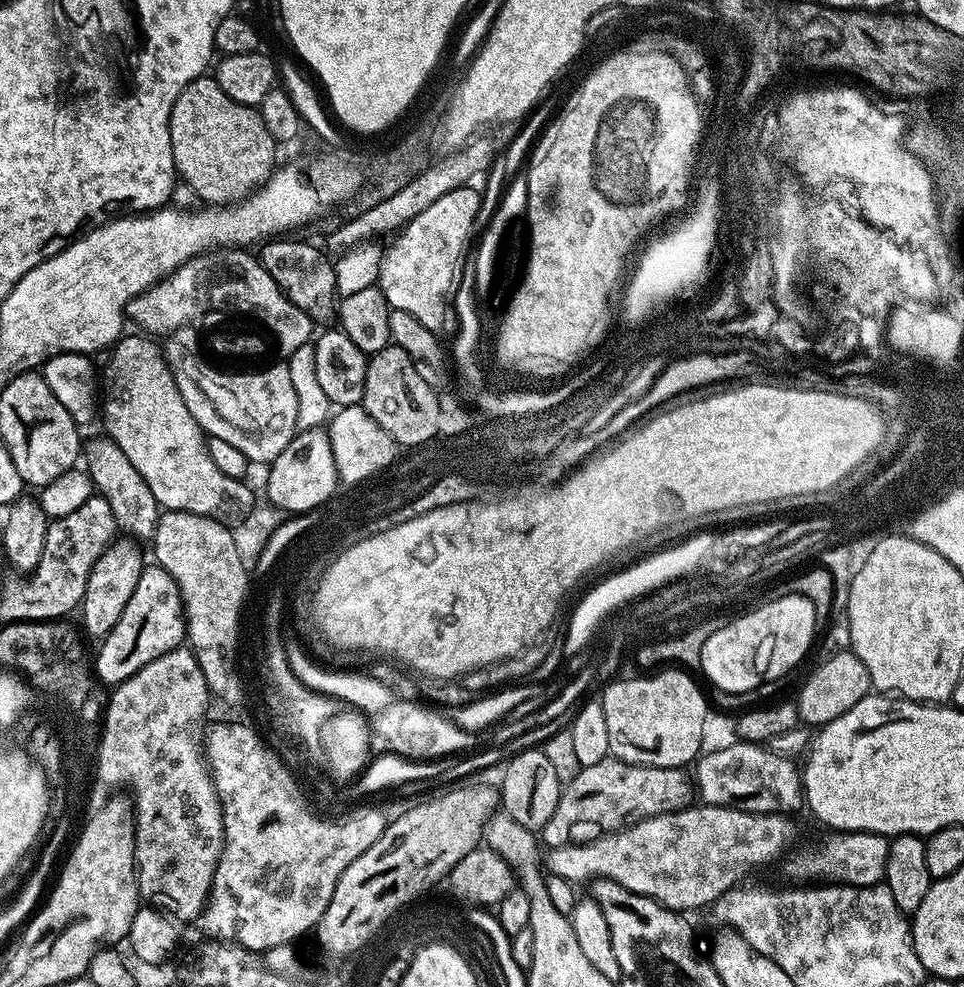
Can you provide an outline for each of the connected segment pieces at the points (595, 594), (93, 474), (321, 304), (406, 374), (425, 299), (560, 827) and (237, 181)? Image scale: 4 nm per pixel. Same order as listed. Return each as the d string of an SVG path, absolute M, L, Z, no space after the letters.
M702 532L674 548L658 552L642 561L635 561L631 566L619 569L618 573L598 583L579 602L570 618L564 638L564 654L569 656L585 651L596 630L605 623L604 612L610 610L614 604L618 604L620 600L624 600L626 596L638 592L638 590L652 588L654 584L660 584L666 578L672 578L676 574L690 570L692 566L696 566L696 562L702 556L706 556L706 552L710 552L710 548L712 548L712 532Z
M100 434L97 440L92 440L89 444L87 441L87 443L83 445L82 464L89 478L92 480L93 489L95 489L102 498L106 498L106 502L110 502L110 510L116 519L117 529L129 537L139 538L144 542L151 541L156 526L156 520L159 519L162 512L156 503L154 494L150 494L150 486L146 486L146 478L142 478L142 474L138 474L138 470L134 470L130 458L126 458L126 454L122 454L122 450L118 450L116 443L109 440L107 435Z
M272 238L258 252L260 264L281 288L286 299L302 310L317 325L324 324L338 312L336 291L336 269L333 261L320 248L307 244L304 240L278 240Z
M391 342L382 350L371 353L367 357L365 392L362 406L382 426L382 430L391 431L400 440L424 440L432 435L432 429L442 425L440 416L440 400L436 397L437 389L433 385L422 382L422 374L414 370L414 362L406 350Z
M465 186L463 188L450 190L448 194L443 194L433 205L427 206L426 210L422 210L417 217L414 217L412 221L400 228L396 236L400 237L398 237L388 249L385 247L380 257L380 279L378 281L378 287L382 290L388 307L391 309L406 310L406 314L414 314L414 318L418 318L418 322L422 322L422 326L426 326L426 330L430 330L434 335L441 338L447 338L448 335L448 337L451 337L453 333L457 331L457 316L454 306L456 288L459 286L460 276L463 274L465 257L468 256L470 252L468 243L472 240L472 223L475 222L476 215L480 212L480 196L472 188L474 187Z
M609 758L577 771L572 781L563 785L558 806L542 830L542 840L549 849L570 844L586 844L610 832L618 832L638 820L658 814L680 812L694 800L694 780L684 768L651 768Z
M208 74L199 76L197 80L186 86L186 90L182 90L182 94L178 94L178 102L174 102L174 110L170 114L170 146L174 154L179 179L192 186L200 195L201 201L208 206L231 206L251 196L272 175L278 164L276 161L278 145L275 138L270 134L270 130L266 130L266 122L262 122L259 111L253 105L234 102L234 98L230 98L230 94L226 94L226 90L222 90L222 86L218 86L216 79Z

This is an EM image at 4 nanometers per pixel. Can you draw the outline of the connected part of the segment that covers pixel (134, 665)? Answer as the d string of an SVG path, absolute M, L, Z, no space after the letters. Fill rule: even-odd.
M145 565L120 620L101 639L100 652L96 660L94 658L95 675L108 686L124 683L154 658L179 647L185 641L186 635L183 600L176 582L160 565Z

